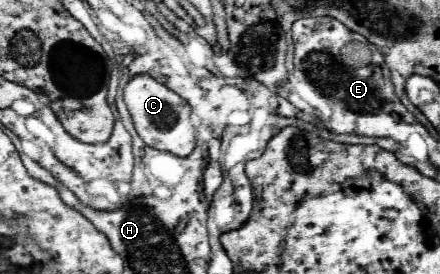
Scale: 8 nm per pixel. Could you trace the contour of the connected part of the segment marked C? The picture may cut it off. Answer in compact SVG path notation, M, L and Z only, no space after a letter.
M137 75L133 77L127 87L123 89L125 105L131 113L133 125L139 133L139 137L153 149L173 153L177 157L189 157L191 151L195 149L195 139L197 139L197 129L191 123L191 107L187 105L185 99L181 99L177 93L167 89L163 83L155 81L153 77L147 75Z

